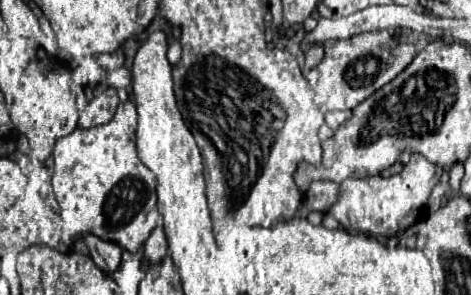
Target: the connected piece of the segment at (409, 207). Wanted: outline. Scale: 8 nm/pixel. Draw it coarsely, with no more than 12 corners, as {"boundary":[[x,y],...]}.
{"boundary":[[441,168],[341,182],[329,214],[351,234],[391,238],[417,222]]}

